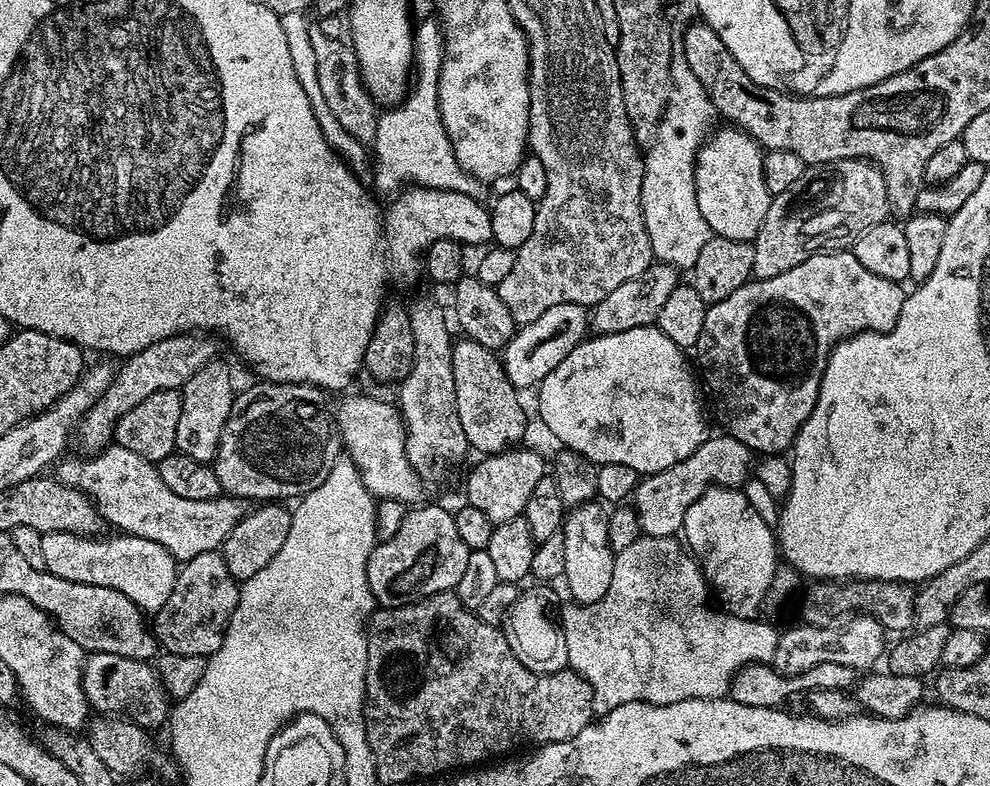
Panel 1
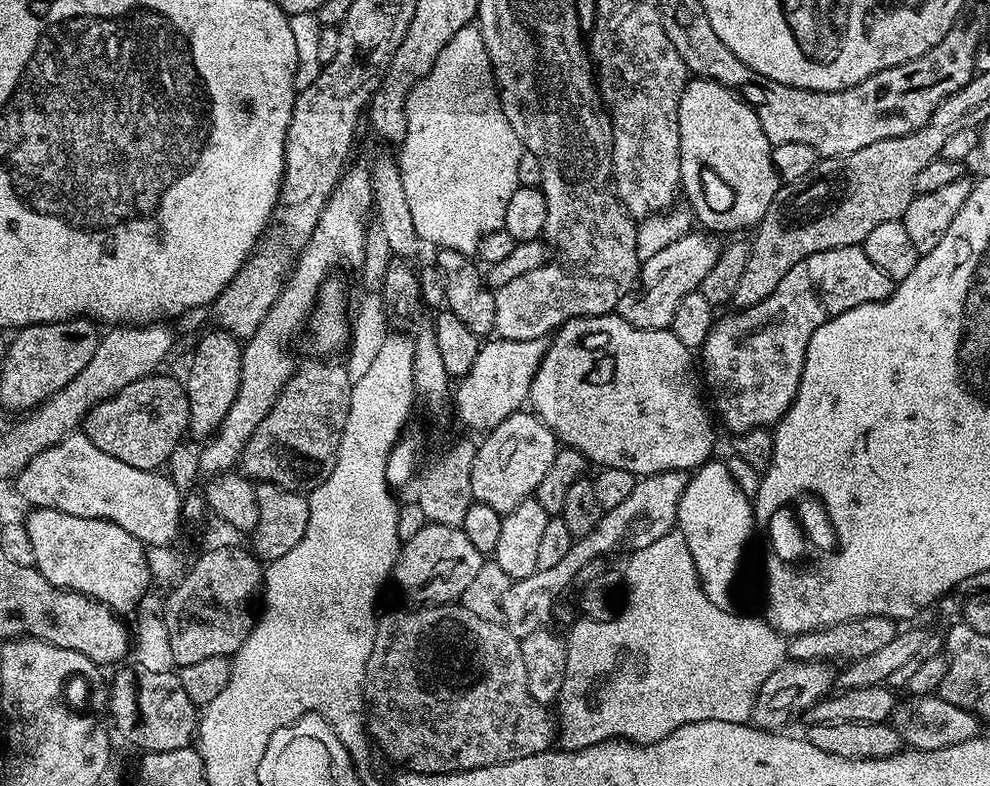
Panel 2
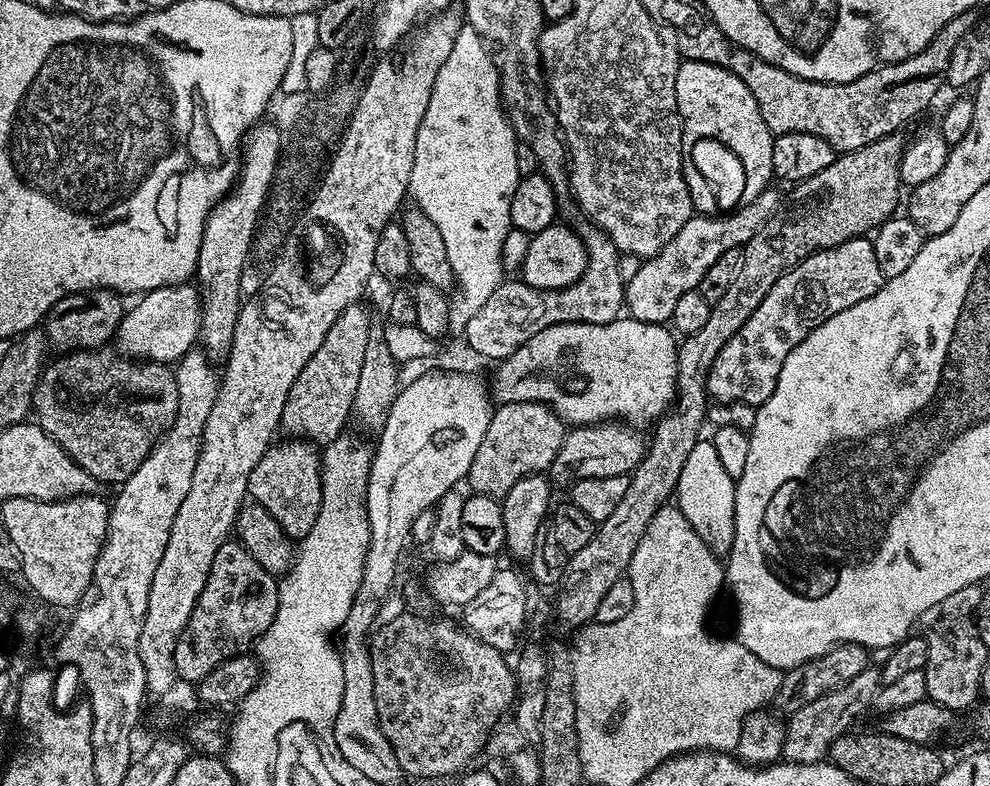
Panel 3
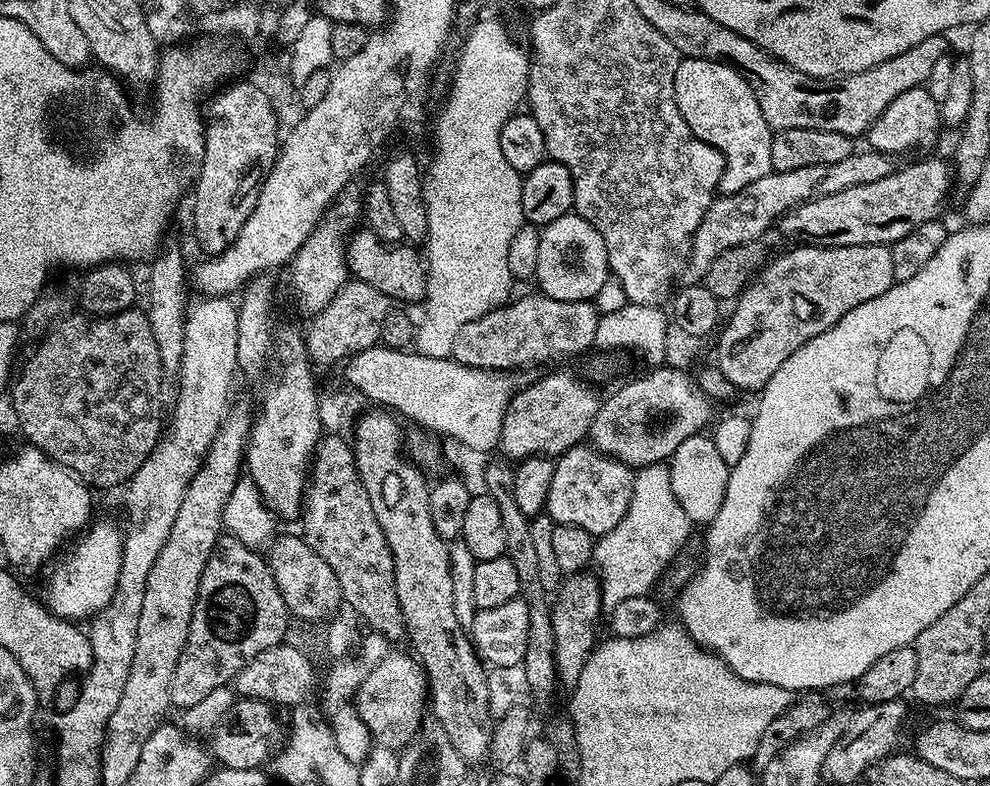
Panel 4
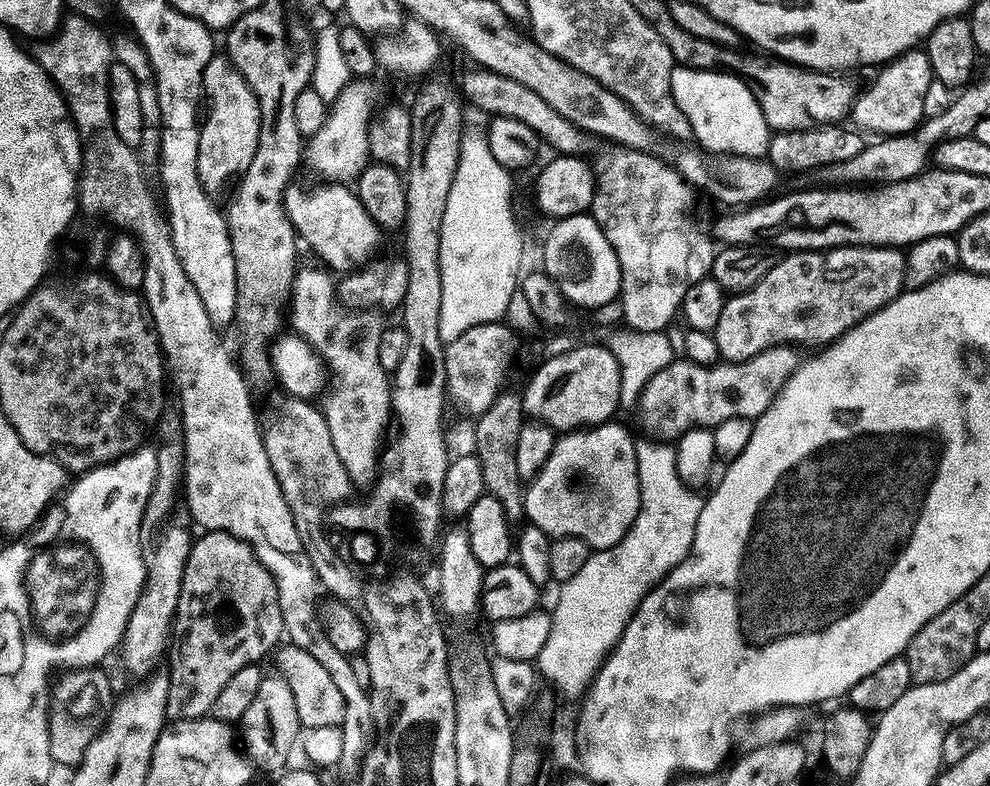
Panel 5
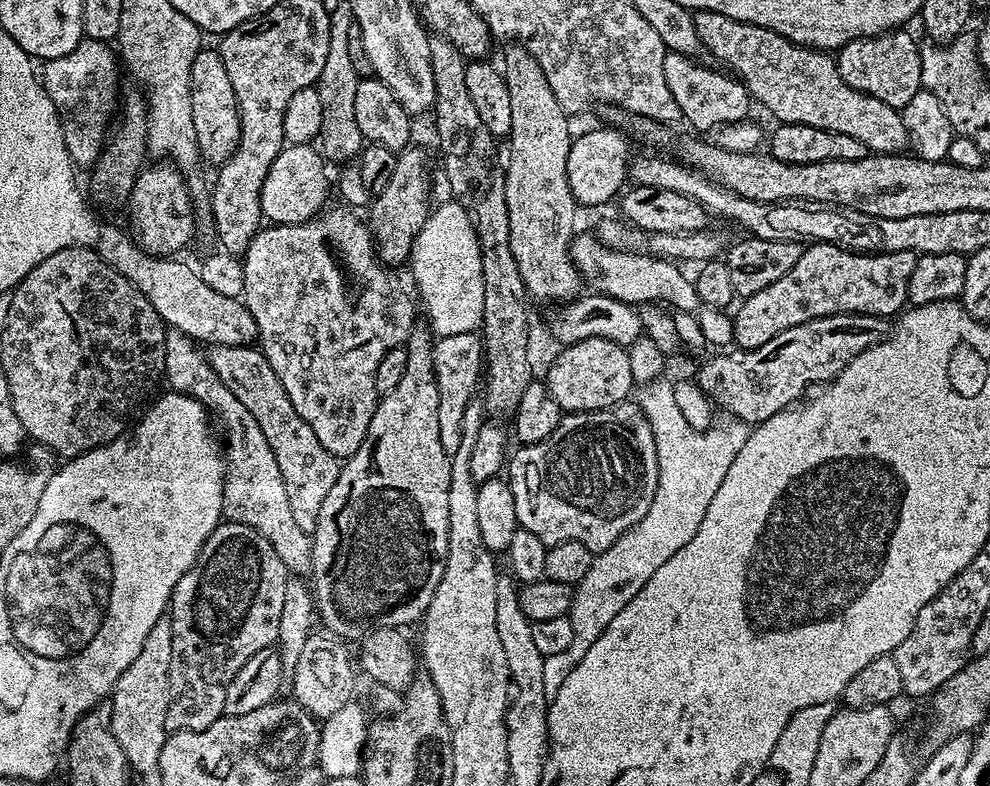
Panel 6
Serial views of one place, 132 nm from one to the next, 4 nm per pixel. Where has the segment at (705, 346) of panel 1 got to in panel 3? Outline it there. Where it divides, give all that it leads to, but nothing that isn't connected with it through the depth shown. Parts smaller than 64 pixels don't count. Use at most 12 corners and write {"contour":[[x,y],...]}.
{"contour":[[871,239],[780,275],[718,350],[709,397],[765,404],[822,321],[878,294]]}

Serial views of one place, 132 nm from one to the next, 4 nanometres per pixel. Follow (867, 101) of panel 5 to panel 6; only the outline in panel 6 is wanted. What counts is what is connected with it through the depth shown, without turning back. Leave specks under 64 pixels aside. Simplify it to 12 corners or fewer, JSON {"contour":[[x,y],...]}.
{"contour":[[908,30],[842,46],[846,86],[904,108],[922,88]]}

